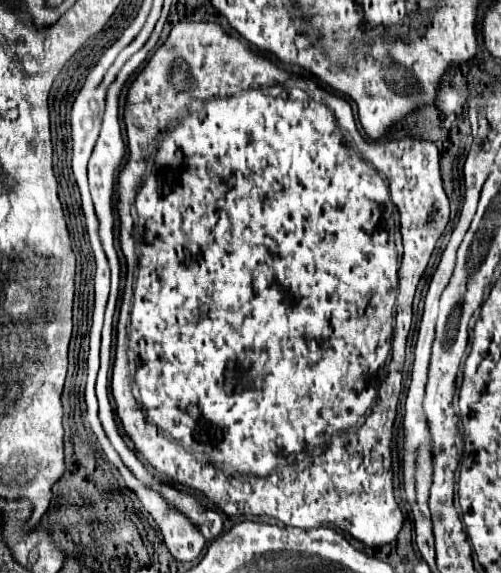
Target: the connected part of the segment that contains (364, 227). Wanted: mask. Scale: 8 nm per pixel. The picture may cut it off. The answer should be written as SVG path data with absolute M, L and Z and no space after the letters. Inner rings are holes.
M178 23L172 27L170 37L166 39L166 43L152 55L152 59L146 63L146 67L142 69L142 73L132 81L130 89L128 89L128 97L126 97L126 111L124 111L124 123L126 123L126 133L128 133L128 151L130 151L130 159L124 165L124 169L120 171L118 177L118 213L120 213L120 245L126 257L127 274L125 282L125 290L122 297L119 313L119 321L117 325L116 336L116 353L112 367L112 377L110 381L111 393L115 401L115 413L117 418L122 421L124 431L128 433L128 437L134 441L134 447L138 451L138 455L142 459L146 459L158 473L168 475L170 479L178 481L184 487L196 489L200 493L204 493L220 511L224 511L226 515L242 515L242 513L250 513L250 515L270 515L272 519L282 521L284 525L290 527L300 527L300 529L312 529L312 527L322 527L322 525L334 525L338 529L342 529L344 533L350 533L354 539L366 543L366 545L384 545L396 539L396 535L402 529L402 511L394 499L394 473L392 473L392 437L394 437L394 419L396 419L396 412L399 402L400 393L402 393L402 369L404 369L405 350L412 324L412 306L416 293L417 286L421 280L426 265L428 265L432 251L440 239L440 235L444 233L448 219L450 219L450 205L448 205L448 197L444 193L442 187L442 177L440 177L440 155L438 155L438 147L432 141L424 141L424 139L412 139L412 137L404 137L404 139L380 139L380 141L366 141L364 137L360 137L360 133L350 135L356 149L360 151L360 155L356 155L354 147L350 143L346 143L344 135L340 133L340 127L336 125L336 117L332 115L332 111L322 103L316 101L314 97L310 97L310 93L306 93L300 83L292 83L288 81L292 79L290 73L278 69L274 63L270 63L268 59L252 53L240 39L230 37L222 31L220 25L216 23ZM192 101L200 101L200 107L196 111L190 111L190 103ZM154 155L154 165L158 169L158 175L146 173L148 161ZM136 199L136 211L138 211L138 221L136 221L136 237L140 241L140 249L138 249L137 241L134 238L134 219L132 217L132 205ZM390 199L392 203L398 207L400 213L400 233L402 233L402 245L404 245L404 253L402 253L402 263L398 261L398 247L396 247L396 207L392 207L392 217L390 217ZM356 427L356 445L348 447L348 453L334 453L330 447L330 441L334 435L342 435L348 429Z

